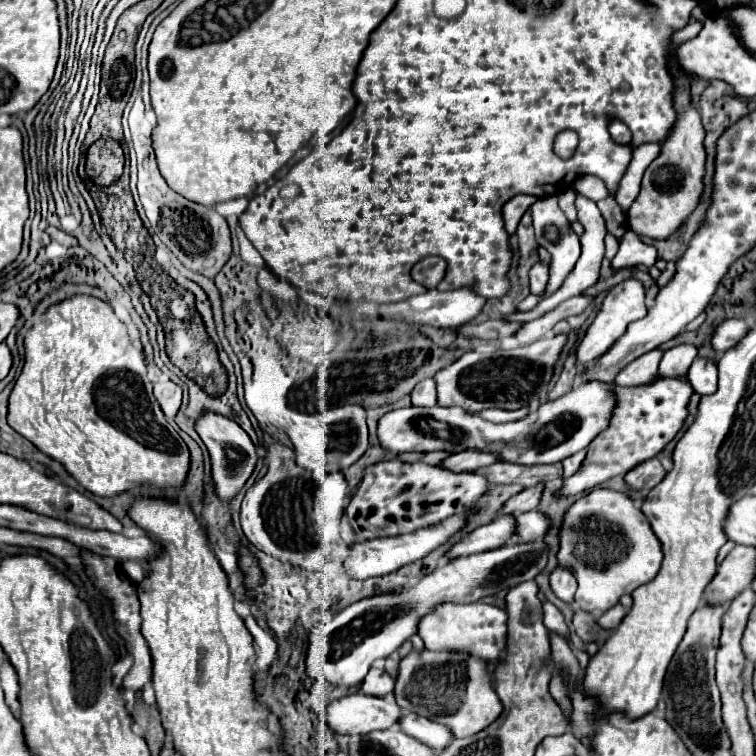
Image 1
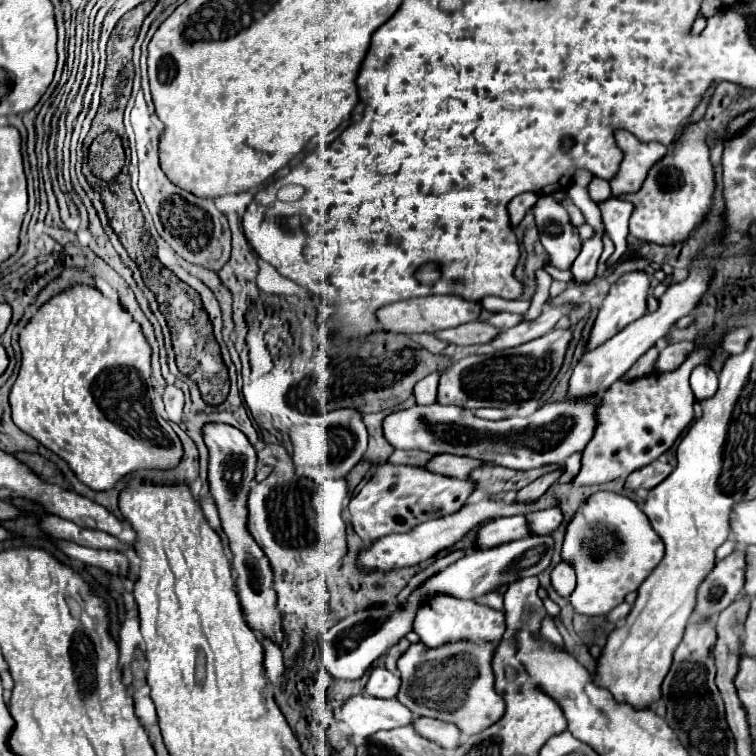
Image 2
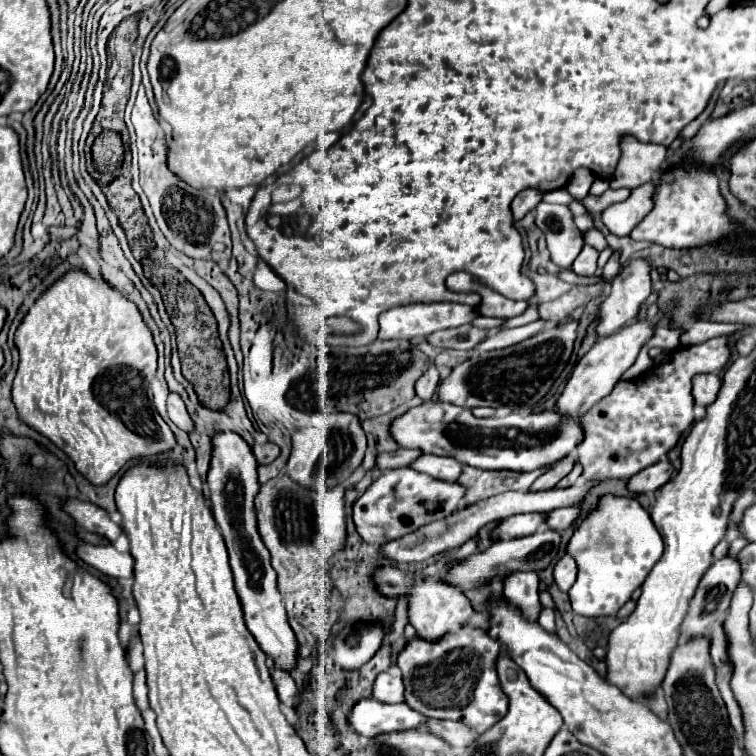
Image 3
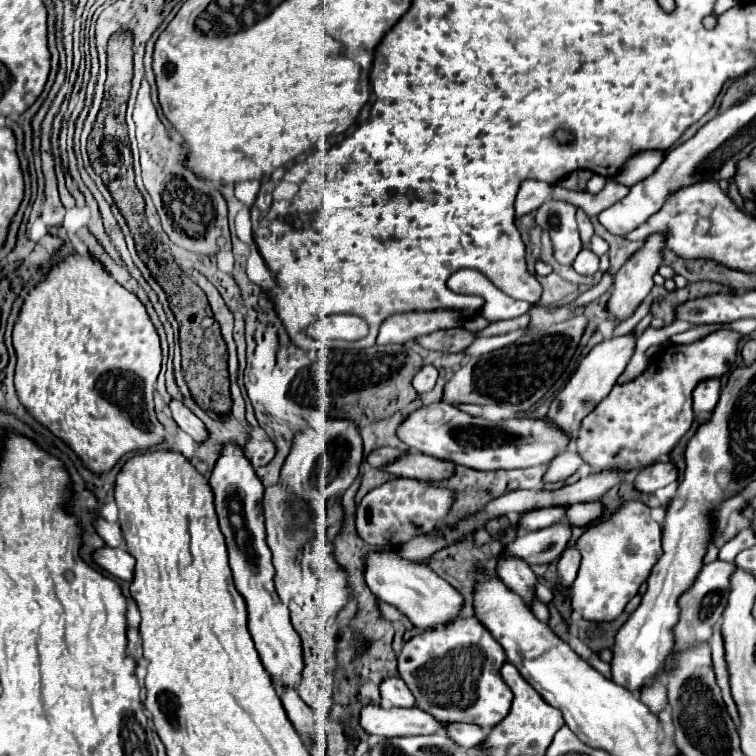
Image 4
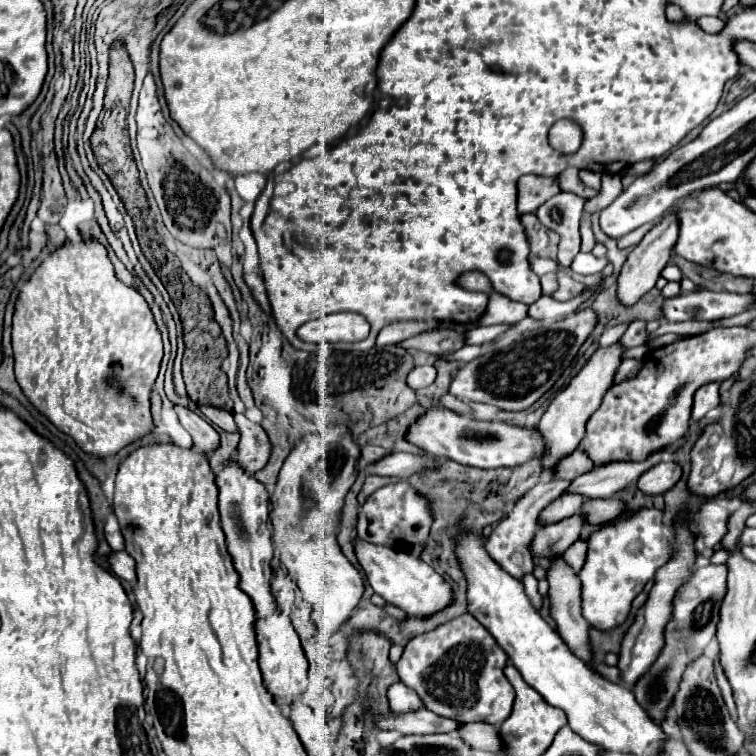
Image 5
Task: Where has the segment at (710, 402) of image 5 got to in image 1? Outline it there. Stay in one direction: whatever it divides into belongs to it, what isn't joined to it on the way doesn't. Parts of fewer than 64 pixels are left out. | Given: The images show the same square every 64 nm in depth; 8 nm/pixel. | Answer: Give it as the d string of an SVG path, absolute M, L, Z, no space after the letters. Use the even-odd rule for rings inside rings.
M696 358L688 370L688 380L694 388L696 394L706 396L716 392L716 380L718 380L718 370L712 360L706 358Z

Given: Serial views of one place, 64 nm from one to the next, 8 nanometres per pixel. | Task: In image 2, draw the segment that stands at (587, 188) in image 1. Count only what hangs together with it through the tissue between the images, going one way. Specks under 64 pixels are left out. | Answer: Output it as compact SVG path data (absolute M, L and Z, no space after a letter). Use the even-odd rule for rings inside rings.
M594 177L588 185L588 193L590 198L602 202L602 200L608 200L608 196L612 194L610 192L610 186L608 186L608 180L602 180L602 178Z

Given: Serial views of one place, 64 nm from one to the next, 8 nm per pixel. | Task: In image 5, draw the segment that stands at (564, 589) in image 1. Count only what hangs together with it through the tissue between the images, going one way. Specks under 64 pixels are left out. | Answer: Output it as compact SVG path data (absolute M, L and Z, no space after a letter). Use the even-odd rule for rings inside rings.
M576 540L566 552L564 558L568 560L568 564L572 564L572 568L582 568L584 560L586 560L586 552L588 552L588 542L586 540Z

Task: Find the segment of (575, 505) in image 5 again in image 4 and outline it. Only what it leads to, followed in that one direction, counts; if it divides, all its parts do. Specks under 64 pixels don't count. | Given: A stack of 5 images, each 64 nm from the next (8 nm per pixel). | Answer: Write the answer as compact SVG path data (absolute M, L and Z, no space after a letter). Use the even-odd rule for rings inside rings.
M548 506L548 508L538 508L532 510L524 516L518 518L518 526L524 530L540 530L546 528L550 524L556 524L560 520L564 520L568 506Z

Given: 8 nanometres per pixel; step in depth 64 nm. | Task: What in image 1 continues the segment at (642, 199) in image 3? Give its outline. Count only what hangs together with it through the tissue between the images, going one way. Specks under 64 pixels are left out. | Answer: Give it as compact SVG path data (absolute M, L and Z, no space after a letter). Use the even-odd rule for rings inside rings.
M610 196L598 202L598 208L606 220L606 228L612 236L616 236L616 240L620 240L624 236L624 232L628 230L626 226L626 212L624 208Z

